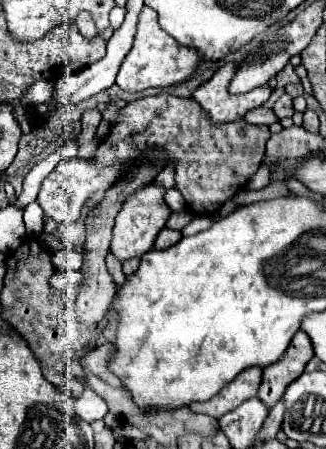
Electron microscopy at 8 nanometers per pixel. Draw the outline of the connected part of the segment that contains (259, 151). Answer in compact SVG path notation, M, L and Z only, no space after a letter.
M167 93L143 97L137 101L127 103L117 111L117 121L113 123L109 135L103 139L103 143L97 147L95 159L89 163L85 159L67 159L57 163L57 167L45 177L37 201L41 203L45 215L53 217L59 223L75 223L81 219L83 205L87 205L89 197L95 191L107 191L113 185L117 185L123 177L131 175L139 163L143 161L145 155L151 153L163 153L165 157L165 167L173 165L175 169L175 189L181 191L187 209L193 211L195 215L211 215L215 213L225 201L233 199L239 189L247 185L251 175L261 167L263 157L265 157L265 143L269 139L269 127L267 125L251 125L243 119L237 123L213 123L209 121L207 111L201 111L203 107L195 99L183 99Z

